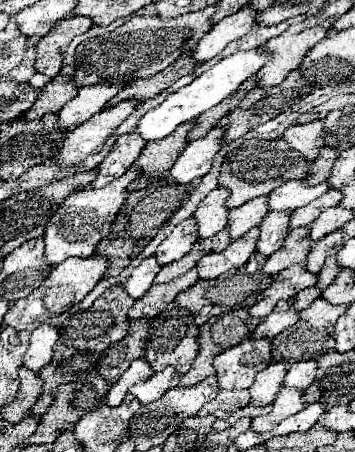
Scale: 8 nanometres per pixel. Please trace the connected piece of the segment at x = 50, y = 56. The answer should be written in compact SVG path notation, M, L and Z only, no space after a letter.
M70 17L70 19L60 21L56 27L52 27L52 31L48 31L48 35L44 35L36 43L34 69L48 77L56 77L62 67L62 53L66 45L76 35L82 35L90 27L92 27L92 21L86 17Z

